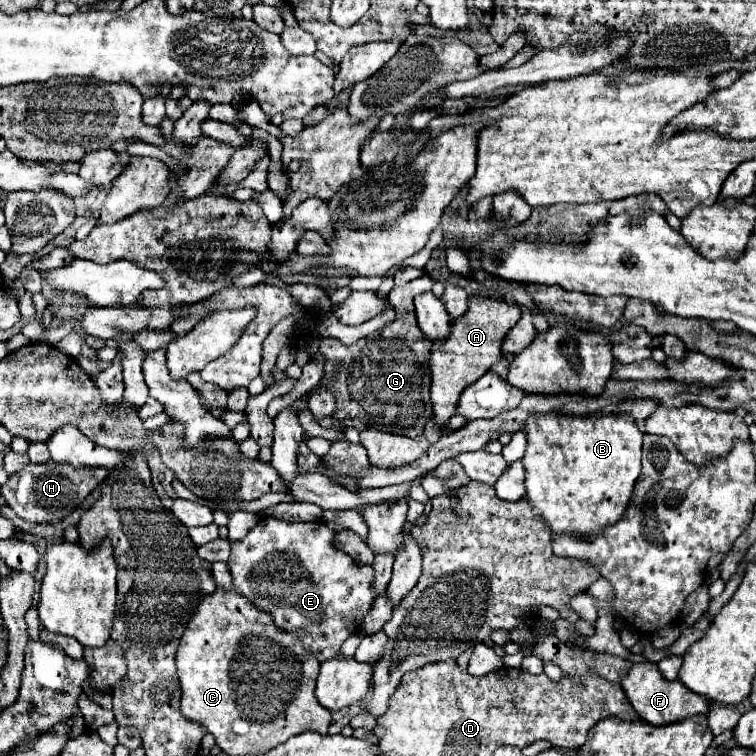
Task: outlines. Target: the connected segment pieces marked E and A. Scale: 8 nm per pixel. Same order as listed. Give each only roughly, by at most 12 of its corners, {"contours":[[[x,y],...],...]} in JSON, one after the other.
{"contours":[[[263,517],[233,587],[319,661],[379,595],[325,521]],[[473,295],[449,337],[431,347],[435,425],[501,359],[521,319],[505,299]]]}

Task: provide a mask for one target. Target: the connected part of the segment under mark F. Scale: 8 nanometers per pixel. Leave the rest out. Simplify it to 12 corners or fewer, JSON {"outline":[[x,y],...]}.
{"outline":[[631,663],[621,687],[651,725],[705,715],[709,701],[655,663]]}

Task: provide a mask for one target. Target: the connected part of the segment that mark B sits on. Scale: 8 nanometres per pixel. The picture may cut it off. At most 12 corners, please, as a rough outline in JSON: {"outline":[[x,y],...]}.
{"outline":[[537,413],[527,499],[553,533],[623,517],[641,473],[629,413]]}

